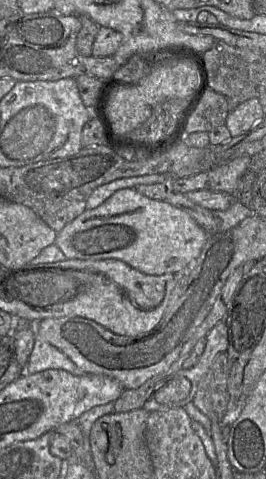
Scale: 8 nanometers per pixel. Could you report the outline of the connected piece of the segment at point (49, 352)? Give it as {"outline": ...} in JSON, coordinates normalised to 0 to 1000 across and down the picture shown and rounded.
{"outline":[[[135,695],[128,722],[105,758],[86,768],[83,783],[120,783],[180,770],[229,770],[286,785],[323,781],[233,733]]]}

